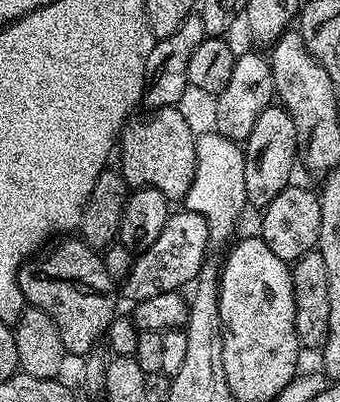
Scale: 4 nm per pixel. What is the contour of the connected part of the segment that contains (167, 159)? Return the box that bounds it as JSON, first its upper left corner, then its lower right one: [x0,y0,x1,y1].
[117,105,197,199]

